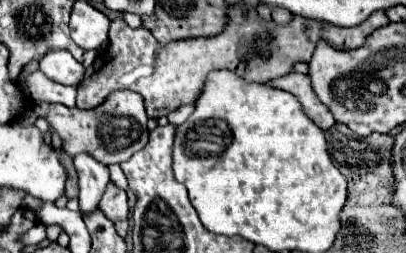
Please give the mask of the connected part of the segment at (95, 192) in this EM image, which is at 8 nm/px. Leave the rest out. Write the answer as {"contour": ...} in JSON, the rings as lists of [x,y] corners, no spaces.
{"contour":[[[80,153],[74,157],[74,167],[80,177],[80,211],[92,211],[98,207],[98,201],[110,181],[108,167],[94,159],[90,153]]]}

